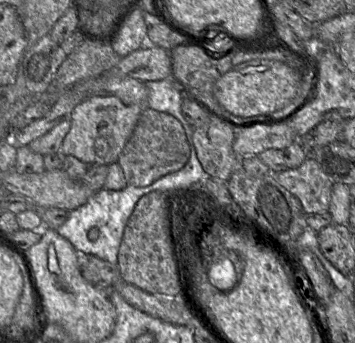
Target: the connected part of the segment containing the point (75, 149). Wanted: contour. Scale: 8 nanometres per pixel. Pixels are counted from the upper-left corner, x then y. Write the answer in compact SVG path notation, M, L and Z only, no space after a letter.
M92 96L79 103L70 114L71 128L65 136L60 153L74 156L89 165L111 165L132 136L144 105L126 105L115 96Z

